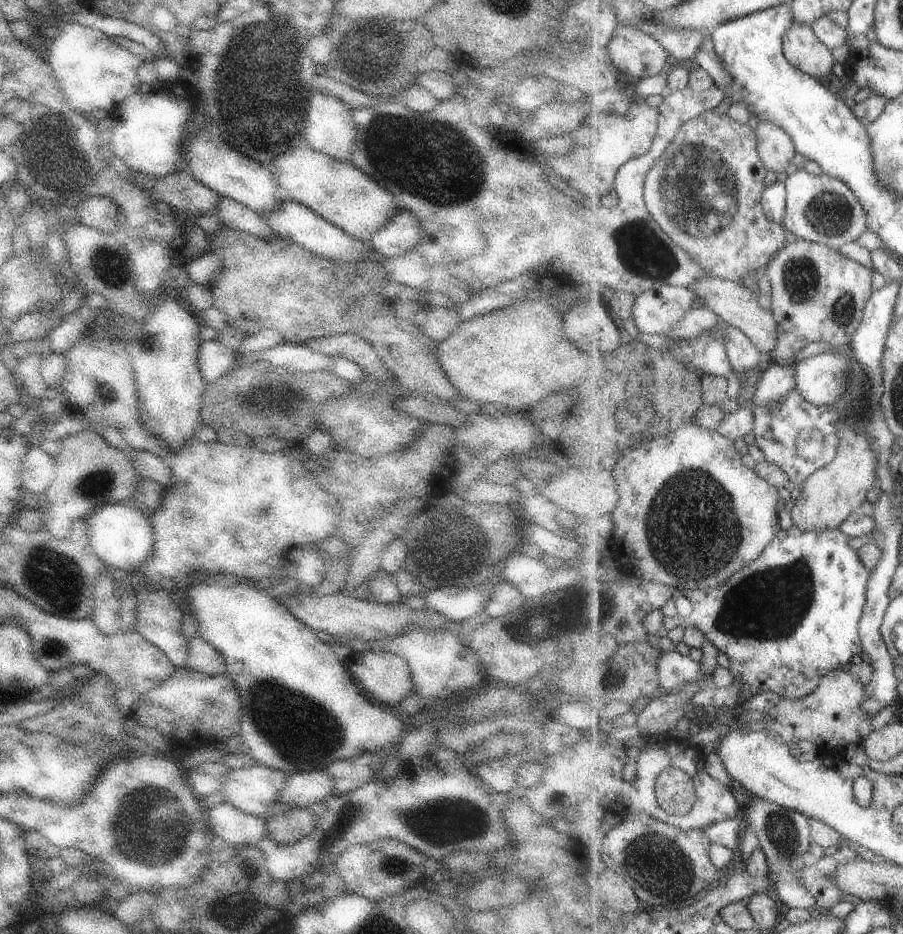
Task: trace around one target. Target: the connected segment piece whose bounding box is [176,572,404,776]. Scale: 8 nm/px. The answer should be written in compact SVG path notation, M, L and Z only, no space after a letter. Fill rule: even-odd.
M204 572L200 576L192 576L192 584L186 584L186 588L184 590L178 590L178 594L176 594L178 599L188 599L188 606L190 606L190 610L192 610L192 614L194 614L197 622L193 634L197 634L202 640L206 640L208 644L212 644L222 654L224 662L227 663L228 676L231 676L232 680L234 680L236 690L238 690L238 696L240 696L240 702L242 703L240 737L245 743L245 748L250 750L248 752L249 760L264 764L273 769L282 770L282 772L285 772L289 776L294 772L326 769L332 762L336 762L336 760L350 760L350 758L360 756L362 752L372 752L372 750L376 752L376 750L382 750L382 748L388 748L390 750L390 748L398 747L400 740L402 740L402 732L404 732L402 718L398 714L392 714L390 710L384 710L384 708L372 704L364 696L364 692L358 690L358 683L354 682L351 674L346 674L346 668L342 666L342 662L340 662L332 645L324 644L318 638L317 632L308 628L302 620L298 620L284 604L278 601L275 597L275 590L266 591L262 588L259 589L255 583L254 579L244 578L244 576L232 576L232 574L220 572L220 574L211 577L210 574Z

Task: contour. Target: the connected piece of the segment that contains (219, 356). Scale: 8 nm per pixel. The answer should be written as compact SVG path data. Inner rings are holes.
M216 340L203 341L198 356L198 366L206 384L228 374L235 365L242 362L239 355Z

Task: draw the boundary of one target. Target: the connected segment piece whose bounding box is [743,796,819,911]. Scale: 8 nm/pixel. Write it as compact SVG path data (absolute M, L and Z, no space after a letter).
M758 796L753 797L750 805L744 808L743 816L749 823L749 829L753 829L758 834L760 846L767 854L769 874L776 882L773 893L777 899L787 904L790 909L803 908L815 911L819 904L819 897L814 896L800 880L800 874L807 867L804 856L813 842L812 818L803 812L786 808Z

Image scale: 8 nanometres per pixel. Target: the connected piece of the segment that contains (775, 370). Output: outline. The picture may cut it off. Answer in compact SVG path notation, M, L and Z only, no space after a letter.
M771 362L764 368L761 381L757 385L757 391L753 398L758 406L778 406L782 404L788 394L797 388L796 364L791 362Z

